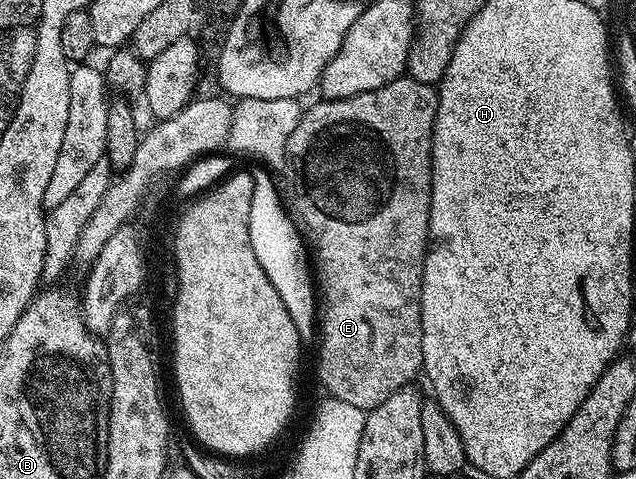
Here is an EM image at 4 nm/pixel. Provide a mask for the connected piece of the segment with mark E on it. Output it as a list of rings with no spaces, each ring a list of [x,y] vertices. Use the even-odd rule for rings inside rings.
[[[404,76],[404,77],[401,77],[401,78],[398,78],[398,79],[397,79],[397,80],[393,80],[393,81],[392,81],[392,82],[390,82],[390,83],[389,83],[389,84],[385,84],[385,85],[384,85],[384,86],[382,86],[382,87],[381,87],[381,88],[373,88],[373,92],[361,92],[361,93],[360,93],[360,94],[358,94],[358,95],[357,95],[357,96],[349,96],[349,97],[348,97],[348,98],[329,98],[329,99],[326,99],[326,100],[319,100],[319,103],[317,103],[317,104],[316,104],[316,106],[311,106],[311,107],[310,107],[310,106],[309,106],[309,105],[308,105],[308,106],[307,106],[307,107],[306,107],[306,109],[304,109],[304,112],[303,112],[303,115],[302,115],[302,116],[301,116],[301,120],[300,120],[300,121],[299,121],[299,123],[298,123],[298,124],[297,124],[297,128],[293,128],[293,136],[289,136],[289,144],[288,144],[288,145],[287,145],[287,160],[286,160],[286,163],[285,163],[285,169],[284,169],[284,170],[283,170],[283,171],[282,171],[282,173],[283,173],[283,172],[284,172],[284,174],[283,174],[283,184],[282,184],[282,180],[281,180],[281,197],[282,197],[282,205],[283,205],[283,207],[284,207],[284,209],[285,209],[285,210],[286,210],[286,212],[287,212],[287,214],[288,214],[288,216],[289,216],[289,217],[290,217],[290,218],[291,218],[291,220],[292,220],[292,224],[293,224],[293,225],[295,225],[295,226],[296,226],[296,228],[297,228],[297,229],[298,229],[298,230],[299,230],[299,234],[300,234],[300,236],[301,236],[301,237],[302,237],[302,238],[303,238],[303,241],[304,241],[304,243],[305,243],[305,245],[306,245],[306,249],[307,249],[307,250],[308,250],[308,251],[309,251],[309,258],[310,258],[310,261],[311,261],[311,262],[312,262],[312,263],[313,263],[313,270],[314,270],[314,274],[313,274],[313,278],[314,278],[314,281],[315,281],[315,282],[316,282],[316,283],[317,283],[317,310],[318,310],[318,314],[317,314],[317,343],[318,343],[318,342],[319,342],[319,378],[320,378],[320,380],[321,380],[321,381],[323,381],[323,386],[324,386],[324,388],[325,388],[325,389],[327,389],[327,391],[326,391],[326,393],[327,393],[327,394],[328,394],[328,395],[330,395],[330,397],[332,397],[332,398],[336,398],[336,399],[337,399],[337,400],[345,400],[345,404],[353,404],[353,405],[354,405],[354,406],[356,406],[356,407],[357,407],[357,408],[361,408],[361,409],[362,409],[362,410],[364,410],[364,412],[366,412],[366,411],[369,411],[369,410],[372,410],[372,409],[373,409],[373,408],[377,408],[377,404],[381,404],[381,403],[382,403],[382,402],[384,402],[384,401],[385,401],[385,400],[389,400],[389,396],[393,396],[393,392],[397,392],[397,391],[398,391],[398,390],[399,390],[399,389],[400,389],[400,388],[402,388],[402,387],[403,387],[403,386],[409,386],[409,385],[412,385],[412,383],[414,383],[414,382],[415,382],[415,381],[416,381],[416,380],[415,380],[415,379],[414,379],[414,378],[415,378],[415,377],[417,377],[417,376],[418,376],[418,377],[420,377],[420,374],[421,374],[421,371],[422,371],[422,369],[423,369],[423,333],[422,333],[422,332],[421,332],[421,292],[422,292],[422,291],[423,291],[423,265],[424,265],[424,264],[425,264],[425,260],[426,260],[426,259],[427,259],[427,247],[428,247],[428,245],[429,245],[429,239],[430,239],[430,236],[431,236],[431,141],[432,141],[432,140],[433,140],[433,128],[434,128],[434,127],[435,127],[435,113],[436,113],[436,112],[437,112],[437,100],[438,100],[438,99],[439,99],[439,96],[438,96],[438,93],[437,93],[437,90],[436,90],[436,87],[435,87],[435,86],[430,86],[430,85],[429,85],[429,84],[421,84],[421,80],[413,80],[413,79],[412,79],[412,78],[408,78],[408,77],[406,77],[406,76]]]

